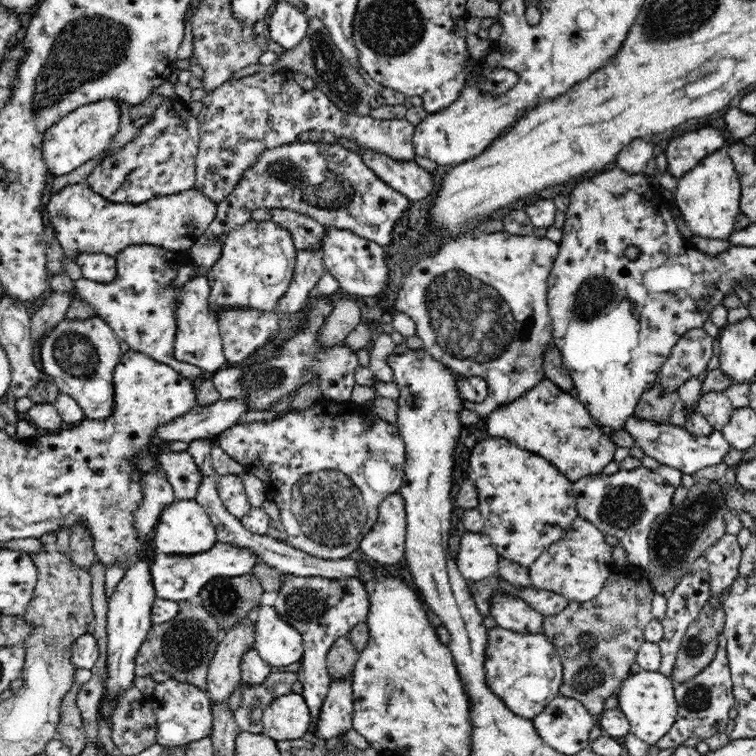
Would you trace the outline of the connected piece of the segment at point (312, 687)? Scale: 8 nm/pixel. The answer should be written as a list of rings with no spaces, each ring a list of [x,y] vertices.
[[[283,576],[283,583],[277,592],[274,609],[290,626],[293,626],[303,638],[303,655],[300,660],[300,681],[302,696],[310,709],[312,720],[307,731],[309,739],[315,741],[315,724],[324,704],[331,676],[327,669],[327,656],[332,644],[340,636],[347,636],[350,628],[358,623],[367,622],[370,612],[370,597],[365,586],[356,577],[329,579],[323,576]]]

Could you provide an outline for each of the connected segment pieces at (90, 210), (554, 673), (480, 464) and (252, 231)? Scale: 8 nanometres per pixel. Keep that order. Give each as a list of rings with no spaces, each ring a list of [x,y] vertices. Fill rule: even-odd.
[[[68,184],[53,193],[45,206],[47,222],[53,226],[65,258],[74,261],[82,252],[100,253],[115,257],[134,244],[150,244],[187,252],[217,213],[217,204],[196,188],[178,194],[161,196],[142,204],[118,204],[94,192],[88,184]]]
[[[500,625],[488,630],[486,644],[486,684],[518,716],[530,719],[540,714],[559,695],[563,681],[561,656],[542,633],[512,632]]]
[[[487,437],[477,442],[468,460],[468,477],[476,485],[479,505],[477,510],[484,519],[482,533],[491,539],[500,557],[513,560],[528,568],[546,548],[566,536],[573,520],[578,518],[573,483],[544,457],[524,450],[509,439]]]
[[[250,219],[246,224],[229,232],[224,242],[219,260],[206,273],[206,279],[210,283],[210,311],[214,313],[216,320],[217,314],[228,307],[232,307],[232,309],[256,309],[258,311],[275,312],[275,308],[279,303],[278,300],[282,298],[294,276],[298,249],[294,245],[292,233],[272,220],[256,221]]]

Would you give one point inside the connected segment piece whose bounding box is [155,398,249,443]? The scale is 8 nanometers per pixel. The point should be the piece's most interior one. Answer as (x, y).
(201, 422)

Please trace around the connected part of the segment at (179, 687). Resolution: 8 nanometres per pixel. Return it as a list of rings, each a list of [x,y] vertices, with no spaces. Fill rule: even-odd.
[[[174,677],[156,683],[154,692],[147,698],[157,720],[157,744],[164,747],[185,747],[190,742],[202,740],[213,729],[213,712],[210,695],[192,683],[178,681]]]

